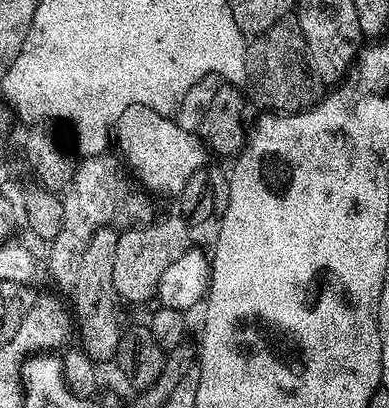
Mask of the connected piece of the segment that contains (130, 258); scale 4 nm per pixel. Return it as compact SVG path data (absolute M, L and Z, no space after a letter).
M169 216L157 224L151 220L142 223L140 227L129 226L118 235L116 250L113 254L117 264L109 264L109 267L117 268L117 272L112 272L112 276L117 276L112 289L121 288L117 296L125 292L121 298L122 301L131 304L145 302L149 298L151 300L156 293L157 281L165 268L179 260L183 254L188 253L189 230L187 227L189 224L184 217L177 216Z

